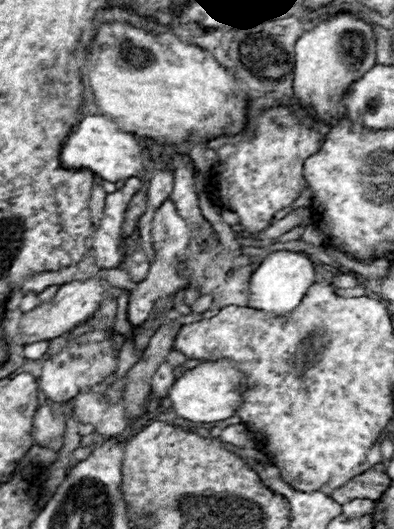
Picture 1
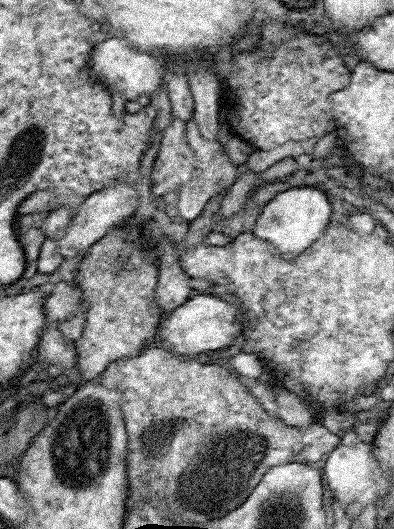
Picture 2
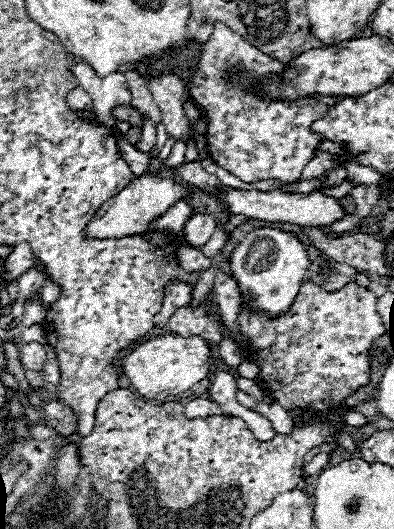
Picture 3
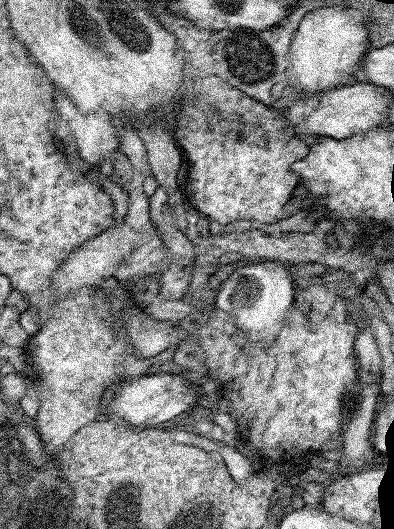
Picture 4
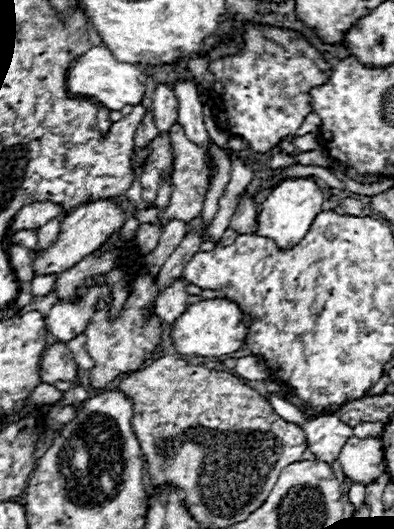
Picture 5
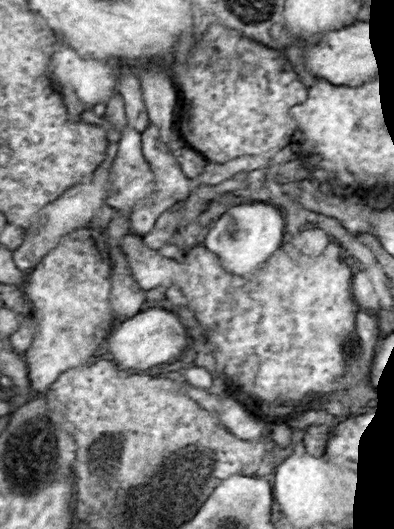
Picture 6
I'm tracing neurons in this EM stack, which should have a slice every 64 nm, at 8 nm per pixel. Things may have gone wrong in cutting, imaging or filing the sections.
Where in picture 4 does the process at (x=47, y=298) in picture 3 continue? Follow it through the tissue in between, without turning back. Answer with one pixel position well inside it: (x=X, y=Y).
(x=31, y=321)

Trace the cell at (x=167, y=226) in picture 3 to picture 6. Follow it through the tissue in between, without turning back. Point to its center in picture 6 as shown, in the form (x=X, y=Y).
(x=133, y=177)

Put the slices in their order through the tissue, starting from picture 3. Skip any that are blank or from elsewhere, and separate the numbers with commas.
3, 4, 6, 2, 5, 1

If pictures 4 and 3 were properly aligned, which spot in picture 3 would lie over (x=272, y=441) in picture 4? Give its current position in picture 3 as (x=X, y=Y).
(x=301, y=401)

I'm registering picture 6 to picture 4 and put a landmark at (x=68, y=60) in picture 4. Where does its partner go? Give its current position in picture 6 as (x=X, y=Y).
(x=68, y=5)

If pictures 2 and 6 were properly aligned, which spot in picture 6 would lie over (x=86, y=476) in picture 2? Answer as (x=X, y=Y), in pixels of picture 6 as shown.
(x=36, y=487)

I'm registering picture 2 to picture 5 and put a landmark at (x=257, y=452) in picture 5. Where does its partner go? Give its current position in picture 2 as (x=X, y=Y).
(x=241, y=449)

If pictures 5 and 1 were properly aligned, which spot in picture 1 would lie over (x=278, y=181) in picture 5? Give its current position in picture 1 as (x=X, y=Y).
(x=268, y=256)

